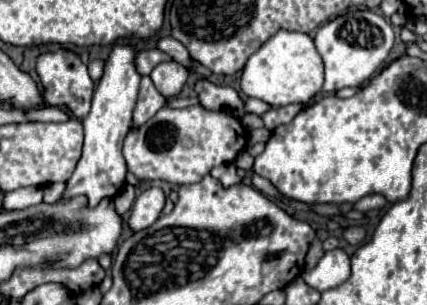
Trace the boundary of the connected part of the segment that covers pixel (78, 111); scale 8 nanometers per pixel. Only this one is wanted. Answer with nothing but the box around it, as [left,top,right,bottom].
[37,49,93,119]

